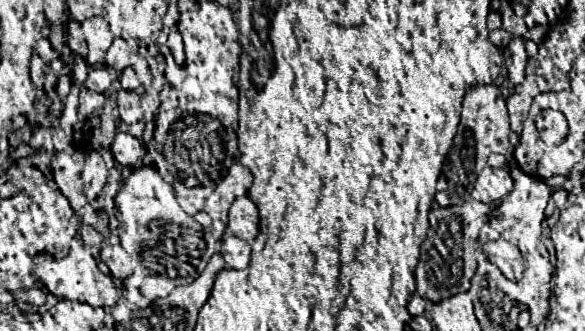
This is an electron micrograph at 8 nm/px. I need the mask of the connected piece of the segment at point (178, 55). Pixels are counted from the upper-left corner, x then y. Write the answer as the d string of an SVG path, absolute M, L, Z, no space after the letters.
M179 24L171 28L171 32L169 32L169 40L167 40L167 46L169 46L169 52L171 52L173 60L175 60L175 62L179 62L179 66L183 66L185 50L183 50L183 40L181 40L181 30L179 30Z

